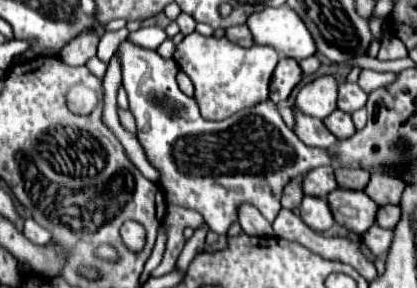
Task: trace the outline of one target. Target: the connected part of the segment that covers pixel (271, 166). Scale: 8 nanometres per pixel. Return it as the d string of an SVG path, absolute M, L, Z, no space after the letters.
M129 40L119 44L117 56L123 70L123 88L129 96L129 110L137 120L137 138L145 148L149 162L161 172L161 188L167 202L197 210L215 234L227 234L229 226L237 220L237 208L243 202L255 204L267 222L273 222L281 210L281 190L293 176L305 174L317 166L333 164L327 150L305 146L295 132L285 126L271 100L243 108L221 122L209 122L201 118L197 102L179 90L175 80L179 66L175 60L165 60L157 52L139 48Z

